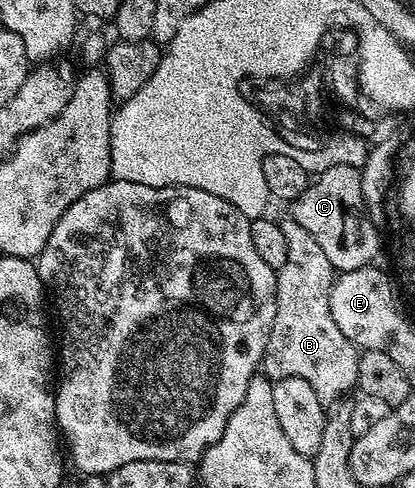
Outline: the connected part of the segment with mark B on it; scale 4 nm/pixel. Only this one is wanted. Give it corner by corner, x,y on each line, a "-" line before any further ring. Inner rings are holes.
290,217
280,220
283,237
287,240
287,262
283,269
277,272
277,304
275,305
275,321
271,325
269,340
265,346
265,359
273,362
277,379
287,377
303,377
319,393
319,401
332,405
350,390
354,390
357,382
357,357
358,347
347,337
343,337
339,325
335,325
335,317
331,317
329,294
333,288
335,272
331,262
327,261
326,254
319,249
319,244
307,233
303,226
297,224

